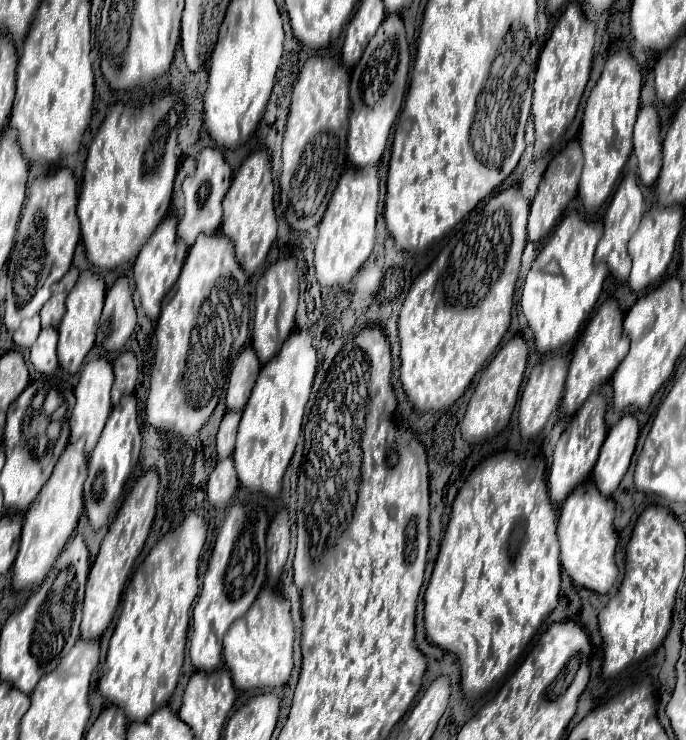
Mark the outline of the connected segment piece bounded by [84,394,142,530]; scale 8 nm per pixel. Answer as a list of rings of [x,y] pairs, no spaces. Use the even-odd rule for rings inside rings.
[[[122,396],[120,404],[116,404],[108,416],[106,428],[102,430],[102,436],[98,444],[94,446],[94,452],[90,454],[88,460],[88,478],[84,484],[84,506],[88,512],[88,520],[94,530],[104,526],[108,518],[114,514],[116,504],[122,496],[124,484],[132,474],[132,464],[138,462],[140,456],[140,428],[138,428],[138,408],[136,408],[136,398]]]

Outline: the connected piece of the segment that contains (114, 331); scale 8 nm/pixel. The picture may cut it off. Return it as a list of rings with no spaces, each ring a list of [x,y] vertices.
[[[120,276],[106,292],[104,312],[96,334],[96,344],[104,350],[120,350],[136,326],[136,310],[126,276]]]

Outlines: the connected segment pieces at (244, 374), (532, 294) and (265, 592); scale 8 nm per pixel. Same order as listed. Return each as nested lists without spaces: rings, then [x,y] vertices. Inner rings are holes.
[[[254,348],[242,350],[240,356],[234,360],[234,368],[232,368],[230,380],[228,380],[228,390],[226,390],[228,410],[242,412],[242,408],[246,406],[246,400],[250,398],[258,372],[260,372],[260,360],[258,360]]]
[[[576,212],[566,214],[544,244],[522,288],[522,312],[534,332],[540,354],[556,350],[572,340],[588,320],[606,278],[606,266],[594,262],[594,250],[602,238],[602,224],[590,224]]]
[[[264,586],[246,618],[236,620],[224,636],[224,664],[232,674],[234,686],[238,690],[284,686],[292,672],[292,642],[294,622],[290,602],[276,588]]]

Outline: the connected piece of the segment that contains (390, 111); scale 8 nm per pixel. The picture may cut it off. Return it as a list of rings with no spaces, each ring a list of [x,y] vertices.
[[[386,16],[378,32],[366,46],[362,60],[352,68],[350,82],[350,128],[348,128],[348,160],[356,168],[376,166],[382,158],[384,146],[390,136],[390,128],[402,108],[406,82],[410,68],[410,50],[406,42],[406,32],[400,16]]]

